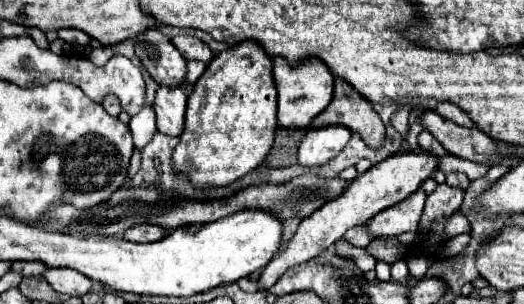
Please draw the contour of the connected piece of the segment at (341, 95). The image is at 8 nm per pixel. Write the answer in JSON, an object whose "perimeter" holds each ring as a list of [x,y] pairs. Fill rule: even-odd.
{"perimeter":[[[335,79],[335,93],[329,109],[317,115],[309,127],[321,129],[325,125],[343,125],[349,131],[361,135],[371,149],[381,149],[385,139],[385,125],[373,111],[371,103],[363,99],[343,79]]]}

